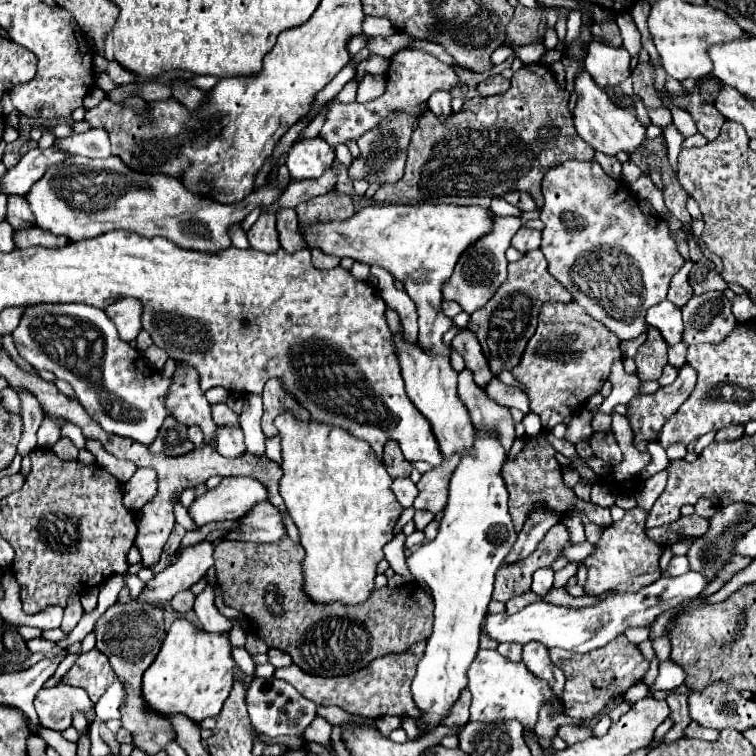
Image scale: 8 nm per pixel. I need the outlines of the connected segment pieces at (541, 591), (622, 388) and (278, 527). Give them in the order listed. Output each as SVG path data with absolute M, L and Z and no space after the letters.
M539 569L533 575L533 593L539 597L545 597L551 591L553 585L553 569Z
M617 358L615 365L611 365L611 373L609 373L609 377L607 377L609 383L613 385L613 391L611 391L611 395L609 395L599 407L593 409L593 413L595 413L595 411L611 413L615 405L619 405L619 403L625 405L625 403L629 403L629 399L631 399L633 395L639 393L639 383L641 383L639 377L637 377L637 375L627 375L623 369L621 358Z
M261 501L253 505L239 521L231 533L227 533L229 539L235 541L253 541L253 543L269 543L277 541L277 537L285 537L283 527L283 513L279 513L269 501Z

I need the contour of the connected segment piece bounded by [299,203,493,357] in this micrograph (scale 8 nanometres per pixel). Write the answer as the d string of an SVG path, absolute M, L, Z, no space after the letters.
M422 203L416 205L369 205L359 209L351 219L345 221L327 221L327 223L315 223L307 229L299 229L309 249L321 249L327 255L333 257L351 257L353 261L365 263L365 265L379 265L387 269L395 279L399 279L405 285L405 291L417 305L419 313L419 345L423 351L431 355L451 355L451 347L443 343L443 333L453 325L443 313L441 313L441 285L449 275L453 273L453 267L461 253L473 245L481 235L489 233L491 227L491 211L483 207L457 207L453 204Z

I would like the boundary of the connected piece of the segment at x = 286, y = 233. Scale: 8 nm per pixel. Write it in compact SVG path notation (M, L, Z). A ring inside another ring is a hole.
M281 209L277 213L277 231L279 231L279 241L281 247L285 247L285 251L295 253L299 249L303 249L303 243L295 243L297 241L297 213L295 209Z

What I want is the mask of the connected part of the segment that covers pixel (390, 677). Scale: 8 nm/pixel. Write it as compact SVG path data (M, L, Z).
M425 641L413 645L413 649L407 649L407 653L377 657L377 661L371 661L365 669L343 677L331 677L331 679L313 677L303 673L297 665L275 669L275 677L291 683L305 699L313 701L315 705L337 705L343 711L351 715L359 715L363 719L377 719L383 715L403 715L403 713L417 719L417 709L413 705L409 687L415 677L417 663L423 657L423 651L425 651Z

